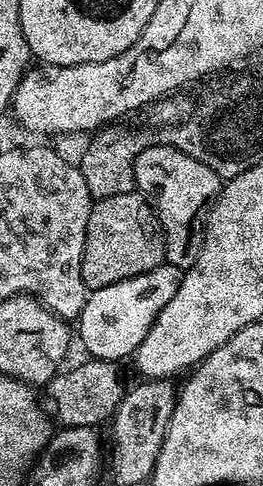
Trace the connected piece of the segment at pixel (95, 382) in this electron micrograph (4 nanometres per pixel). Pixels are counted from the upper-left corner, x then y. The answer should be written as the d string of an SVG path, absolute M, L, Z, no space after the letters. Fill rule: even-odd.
M86 360L73 366L71 370L68 368L56 373L45 386L45 392L51 396L50 412L60 426L102 426L102 421L104 424L115 414L115 408L123 398L125 384L123 385L123 377L119 374L120 366L114 361Z

